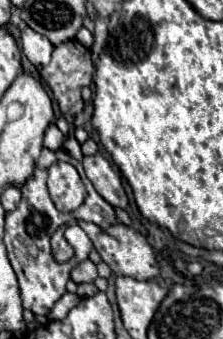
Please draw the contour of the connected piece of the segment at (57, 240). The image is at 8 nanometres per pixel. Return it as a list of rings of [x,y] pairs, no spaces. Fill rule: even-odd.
[[[61,225],[61,227],[57,229],[57,233],[51,237],[53,255],[55,255],[55,259],[61,261],[61,263],[63,263],[63,261],[69,261],[69,259],[73,257],[73,249],[71,249],[71,245],[65,241],[65,237],[63,237],[65,227],[67,227],[67,225]]]

